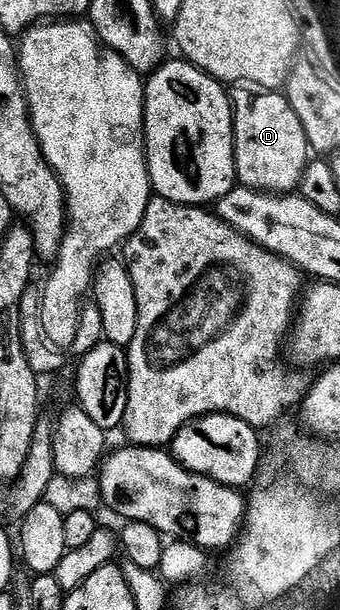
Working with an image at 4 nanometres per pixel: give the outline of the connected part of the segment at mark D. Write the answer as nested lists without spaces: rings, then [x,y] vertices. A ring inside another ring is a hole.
[[[241,88],[236,95],[232,95],[233,104],[233,151],[235,152],[235,164],[237,165],[237,180],[240,185],[247,187],[248,190],[263,190],[270,194],[287,194],[296,191],[301,185],[301,177],[305,169],[309,167],[311,161],[311,147],[307,140],[307,132],[303,132],[303,124],[299,124],[299,116],[295,116],[295,108],[291,108],[289,99],[281,92],[253,92],[248,94],[248,89]]]

